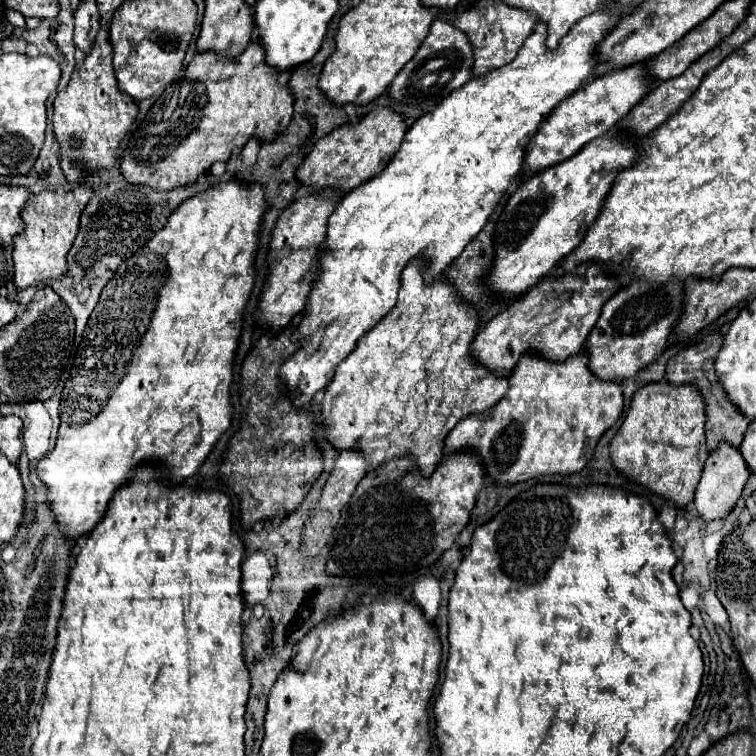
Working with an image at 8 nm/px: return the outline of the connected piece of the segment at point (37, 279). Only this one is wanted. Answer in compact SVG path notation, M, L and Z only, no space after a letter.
M81 185L69 193L51 193L41 191L31 197L23 209L21 217L25 221L25 231L15 237L13 263L15 263L15 285L17 289L27 289L29 285L45 285L51 279L61 277L65 273L67 261L65 255L73 245L73 239L79 229L79 217L91 197L91 187Z

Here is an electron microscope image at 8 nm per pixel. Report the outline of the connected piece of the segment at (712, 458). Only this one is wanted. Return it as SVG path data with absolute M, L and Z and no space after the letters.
M717 447L717 451L713 451L713 455L709 455L709 459L707 459L701 481L695 491L695 507L697 507L699 515L705 521L715 521L715 519L727 517L733 511L735 503L739 501L747 479L749 479L749 469L745 467L745 461L741 459L739 449L733 451L733 447Z

